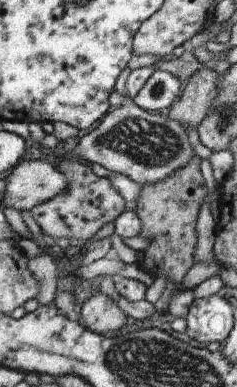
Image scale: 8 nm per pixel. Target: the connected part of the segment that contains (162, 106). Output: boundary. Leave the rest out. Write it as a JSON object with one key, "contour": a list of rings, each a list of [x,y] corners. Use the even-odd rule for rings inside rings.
{"contour":[[[157,70],[135,95],[134,103],[143,111],[166,113],[180,98],[183,81],[165,70]]]}

